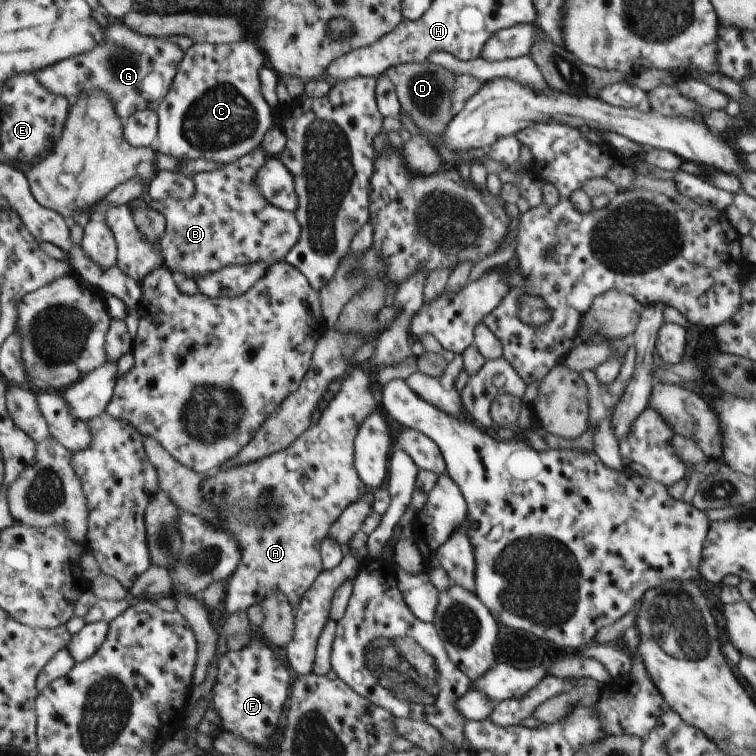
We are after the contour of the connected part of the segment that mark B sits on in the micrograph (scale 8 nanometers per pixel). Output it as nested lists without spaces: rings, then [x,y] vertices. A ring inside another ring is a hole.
[[[259,146],[237,162],[227,164],[219,170],[201,172],[193,176],[196,194],[189,200],[168,199],[150,200],[149,206],[155,207],[166,218],[166,232],[162,237],[161,247],[165,266],[178,277],[202,278],[214,274],[225,266],[249,264],[249,262],[282,261],[301,237],[301,228],[293,212],[280,210],[263,199],[254,183],[258,171],[269,160],[267,153]]]

